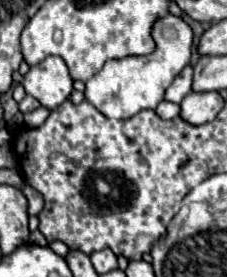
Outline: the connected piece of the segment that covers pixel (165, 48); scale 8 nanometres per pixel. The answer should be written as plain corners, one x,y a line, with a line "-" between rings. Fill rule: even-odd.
166,16
154,24
154,40
158,48
150,56
128,56
122,60
110,60
98,76
92,76
86,82
86,100
94,104
108,118
130,118
146,108
156,108
162,102
164,90
172,84
192,58
192,30
190,26
176,16

